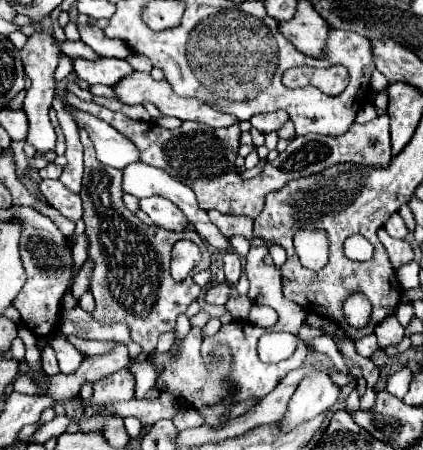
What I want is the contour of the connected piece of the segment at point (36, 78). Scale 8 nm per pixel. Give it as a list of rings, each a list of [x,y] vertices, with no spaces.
[[[35,33],[35,35],[31,35],[27,39],[27,43],[25,43],[25,47],[21,49],[21,61],[23,61],[25,73],[33,81],[31,87],[27,89],[27,97],[23,101],[23,111],[25,111],[27,121],[29,121],[29,133],[27,133],[25,143],[33,145],[37,153],[55,151],[55,145],[57,145],[57,135],[55,135],[55,129],[53,129],[53,125],[49,121],[47,111],[51,109],[51,103],[53,103],[53,97],[55,97],[55,79],[53,79],[53,73],[57,69],[59,55],[61,55],[61,49],[55,45],[53,35],[47,35],[47,33]]]

